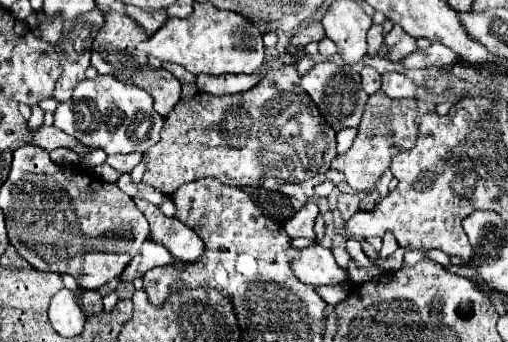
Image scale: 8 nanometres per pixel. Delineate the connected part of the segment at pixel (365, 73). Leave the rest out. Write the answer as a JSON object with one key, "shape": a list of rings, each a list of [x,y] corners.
{"shape":[[[368,66],[362,68],[360,76],[362,76],[362,88],[368,96],[372,96],[380,90],[380,74],[374,68],[368,68]]]}

